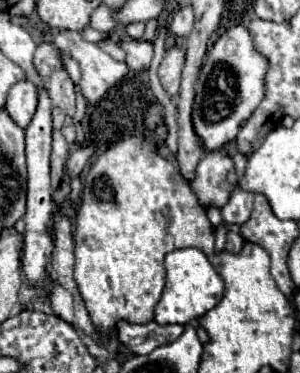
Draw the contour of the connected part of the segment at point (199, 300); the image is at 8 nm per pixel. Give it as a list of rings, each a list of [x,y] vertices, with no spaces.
[[[188,247],[188,249],[178,249],[168,253],[164,259],[164,267],[166,267],[166,287],[156,305],[156,317],[154,317],[156,323],[186,325],[194,319],[200,319],[222,299],[222,293],[224,293],[222,277],[218,275],[218,271],[212,267],[208,257],[200,249]]]

